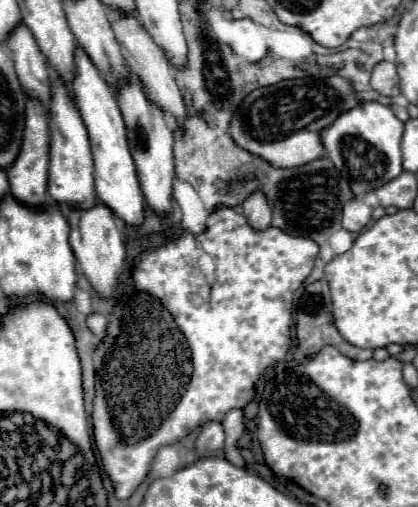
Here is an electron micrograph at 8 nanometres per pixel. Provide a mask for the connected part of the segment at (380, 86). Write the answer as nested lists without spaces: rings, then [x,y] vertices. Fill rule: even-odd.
[[[381,61],[375,65],[371,73],[371,87],[387,97],[399,95],[399,77],[397,77],[397,65],[389,61]]]

